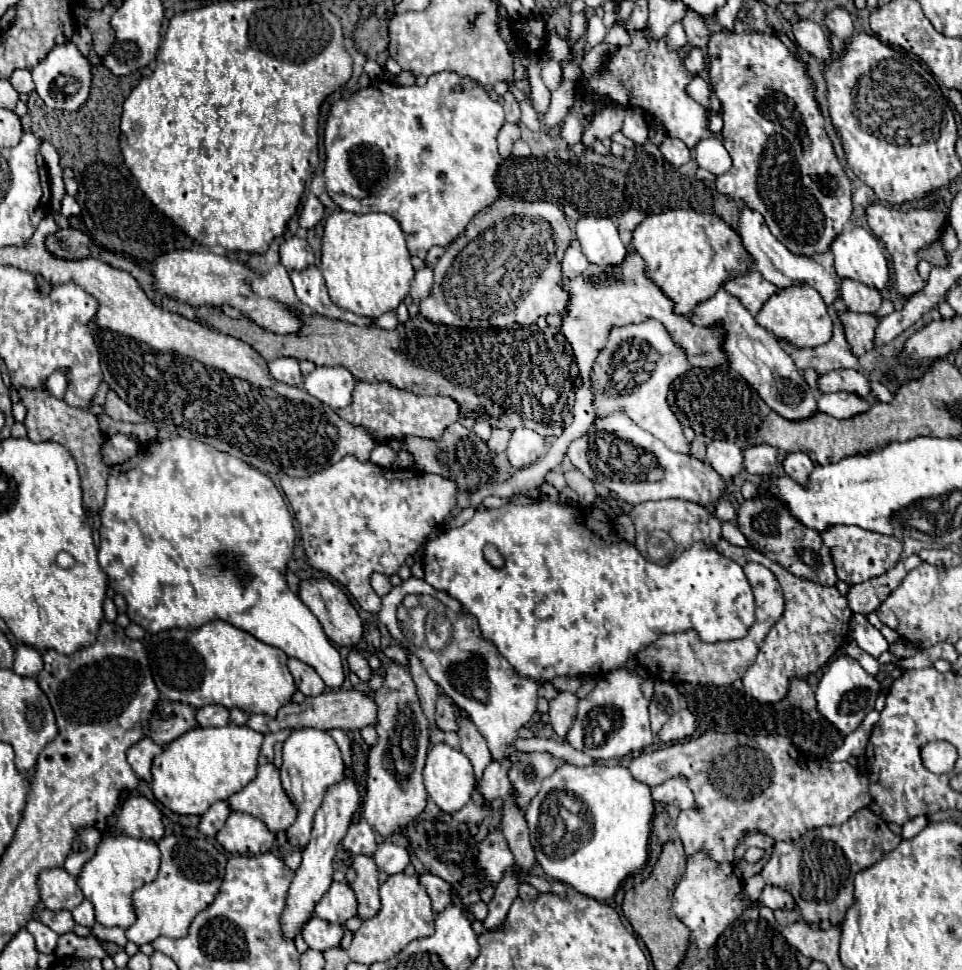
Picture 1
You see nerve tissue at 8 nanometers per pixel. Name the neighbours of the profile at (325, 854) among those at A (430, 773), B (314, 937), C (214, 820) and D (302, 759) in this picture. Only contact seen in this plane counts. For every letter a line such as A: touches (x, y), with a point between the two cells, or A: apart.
A: apart
B: touches (305, 924)
C: apart
D: touches (318, 808)

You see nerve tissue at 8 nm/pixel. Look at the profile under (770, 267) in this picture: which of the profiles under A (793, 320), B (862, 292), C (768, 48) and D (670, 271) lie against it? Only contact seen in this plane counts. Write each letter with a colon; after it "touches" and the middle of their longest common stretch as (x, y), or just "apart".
A: touches (812, 288)
B: touches (839, 291)
C: touches (773, 234)
D: touches (744, 248)

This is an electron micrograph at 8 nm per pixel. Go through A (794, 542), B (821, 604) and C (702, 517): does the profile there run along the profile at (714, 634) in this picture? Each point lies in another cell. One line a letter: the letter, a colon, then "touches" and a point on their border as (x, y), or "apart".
A: apart
B: touches (727, 556)
C: touches (699, 540)

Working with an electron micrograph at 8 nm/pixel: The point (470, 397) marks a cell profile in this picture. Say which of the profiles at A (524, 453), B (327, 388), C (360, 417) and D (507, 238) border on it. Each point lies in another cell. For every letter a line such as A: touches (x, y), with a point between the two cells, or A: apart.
A: touches (532, 430)
B: touches (339, 366)
C: touches (421, 395)
D: touches (473, 328)

